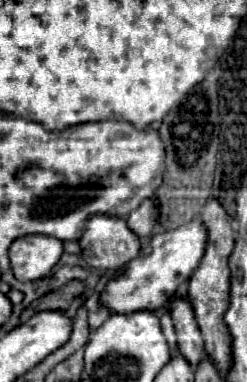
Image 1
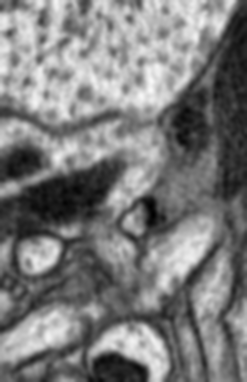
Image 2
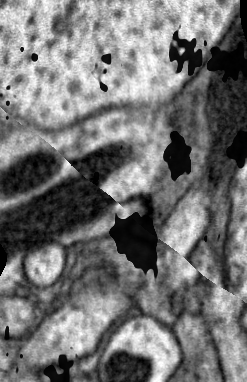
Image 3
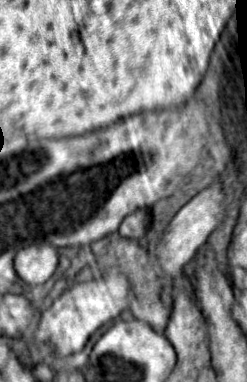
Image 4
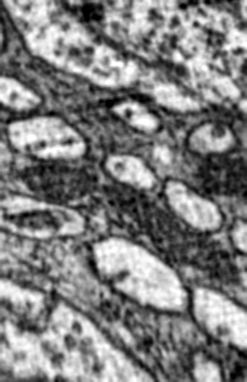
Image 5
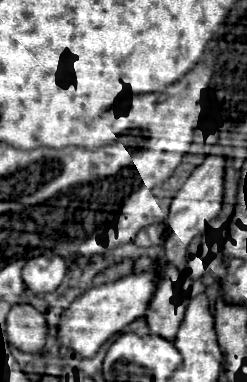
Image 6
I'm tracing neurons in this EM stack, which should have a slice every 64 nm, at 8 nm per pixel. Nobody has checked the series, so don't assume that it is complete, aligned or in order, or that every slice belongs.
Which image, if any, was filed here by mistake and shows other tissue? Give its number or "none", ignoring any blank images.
5

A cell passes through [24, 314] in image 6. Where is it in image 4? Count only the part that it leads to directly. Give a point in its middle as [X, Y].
[14, 314]

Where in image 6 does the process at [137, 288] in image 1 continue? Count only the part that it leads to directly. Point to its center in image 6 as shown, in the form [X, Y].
[200, 201]

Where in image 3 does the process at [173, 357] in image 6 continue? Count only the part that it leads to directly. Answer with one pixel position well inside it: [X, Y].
[138, 358]

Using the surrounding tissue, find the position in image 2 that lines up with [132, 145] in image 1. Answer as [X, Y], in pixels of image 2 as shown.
[127, 147]

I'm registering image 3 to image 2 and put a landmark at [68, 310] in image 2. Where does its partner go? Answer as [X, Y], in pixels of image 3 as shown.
[79, 317]

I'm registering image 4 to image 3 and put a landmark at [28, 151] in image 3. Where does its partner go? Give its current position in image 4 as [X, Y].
[12, 149]

